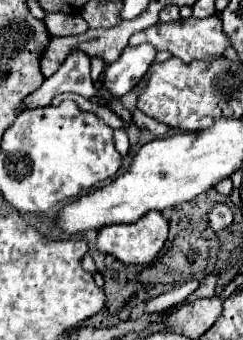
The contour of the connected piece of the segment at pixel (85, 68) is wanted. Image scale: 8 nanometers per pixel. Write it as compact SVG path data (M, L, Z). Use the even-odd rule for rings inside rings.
M73 50L71 56L67 56L67 60L61 64L61 68L21 102L21 110L45 108L57 94L65 92L81 94L85 98L97 94L89 76L89 56L79 54L79 50Z

